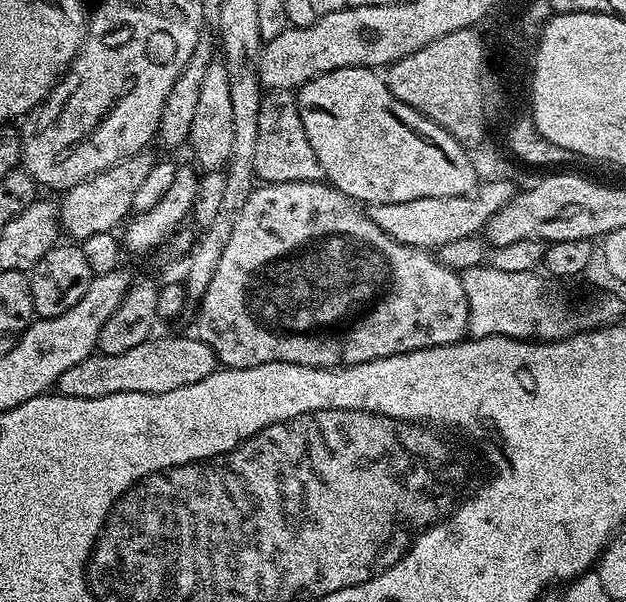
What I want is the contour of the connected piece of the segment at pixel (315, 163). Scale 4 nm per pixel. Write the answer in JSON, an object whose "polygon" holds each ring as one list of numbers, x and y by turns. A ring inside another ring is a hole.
{"polygon":[[289,90,267,93,259,108,259,136,255,166,263,183,321,182,324,178,322,162,308,140,302,123,302,112,297,97]]}

